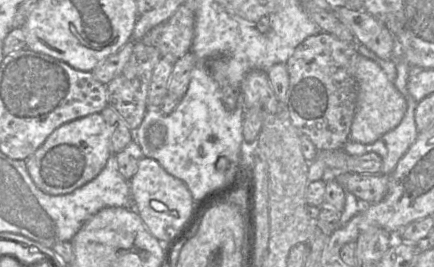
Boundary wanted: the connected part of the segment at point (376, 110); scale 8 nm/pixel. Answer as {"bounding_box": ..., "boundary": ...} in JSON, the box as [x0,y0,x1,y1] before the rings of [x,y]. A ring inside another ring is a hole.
{"bounding_box":[349,54,407,144],"boundary":[[[360,54],[356,63],[356,81],[356,110],[350,128],[349,141],[369,144],[399,125],[406,113],[407,103],[384,70],[375,61]]]}

